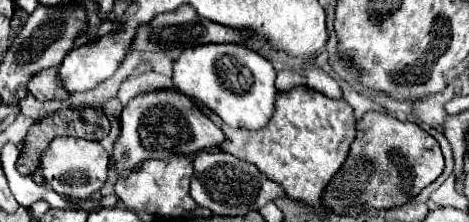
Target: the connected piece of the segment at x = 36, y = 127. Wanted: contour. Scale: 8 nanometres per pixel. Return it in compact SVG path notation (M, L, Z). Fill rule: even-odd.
M86 106L86 108L64 108L64 110L58 110L54 114L48 114L46 118L34 122L24 138L24 148L22 148L22 154L18 156L18 162L16 162L16 168L22 176L32 176L34 170L38 168L38 160L42 156L42 152L46 150L46 146L50 144L50 140L54 140L56 136L76 136L76 138L86 138L86 140L102 140L106 138L110 132L110 122L106 118L106 114L100 110L100 108L92 108L92 106Z

